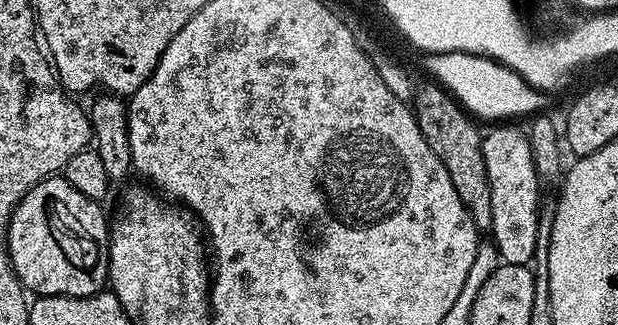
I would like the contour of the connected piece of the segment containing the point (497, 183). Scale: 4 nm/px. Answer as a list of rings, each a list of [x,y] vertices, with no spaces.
[[[500,123],[483,134],[482,155],[486,159],[486,175],[490,179],[490,207],[492,208],[492,228],[490,241],[496,246],[499,260],[505,265],[531,266],[534,247],[538,243],[538,227],[540,226],[540,188],[541,180],[536,174],[532,148],[528,142],[528,134],[522,128],[515,129],[515,124]]]

